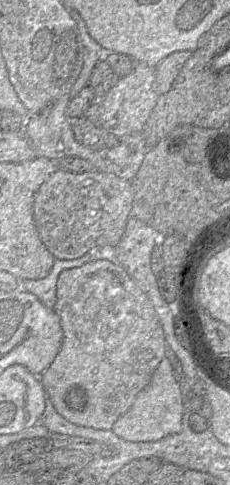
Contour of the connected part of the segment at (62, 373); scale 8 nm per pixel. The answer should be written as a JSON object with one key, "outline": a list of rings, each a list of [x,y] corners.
{"outline":[[[100,259],[65,269],[59,274],[57,302],[53,310],[60,319],[63,340],[54,361],[39,376],[46,395],[55,410],[69,422],[94,429],[112,429],[166,357],[164,331],[154,306],[120,264]]]}

